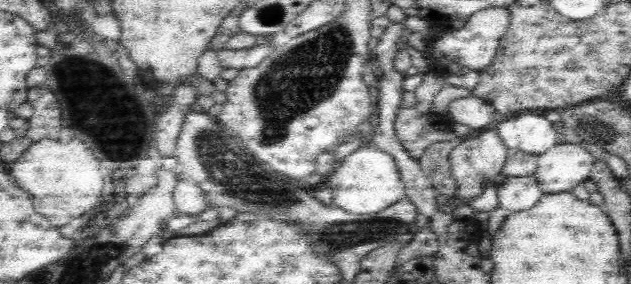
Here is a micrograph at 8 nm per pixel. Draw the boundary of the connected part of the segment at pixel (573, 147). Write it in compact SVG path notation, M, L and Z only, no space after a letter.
M563 140L538 155L535 179L543 194L570 191L589 179L594 157L581 145Z

